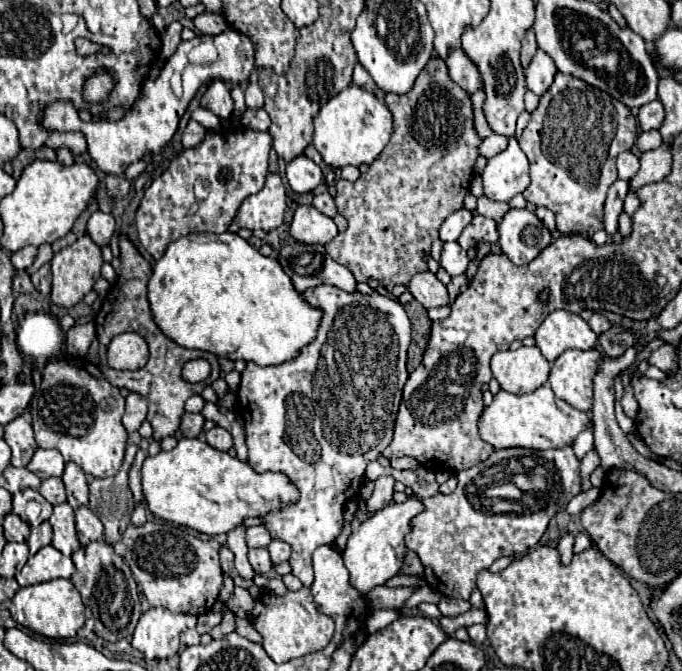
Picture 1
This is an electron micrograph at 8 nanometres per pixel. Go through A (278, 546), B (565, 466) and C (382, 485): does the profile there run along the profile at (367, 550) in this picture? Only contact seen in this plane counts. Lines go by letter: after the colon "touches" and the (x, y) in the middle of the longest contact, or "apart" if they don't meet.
A: apart
B: touches (410, 525)
C: touches (383, 507)

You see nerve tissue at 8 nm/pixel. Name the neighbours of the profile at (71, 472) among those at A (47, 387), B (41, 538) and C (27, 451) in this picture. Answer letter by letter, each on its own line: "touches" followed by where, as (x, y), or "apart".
A: touches (80, 467)
B: apart
C: apart

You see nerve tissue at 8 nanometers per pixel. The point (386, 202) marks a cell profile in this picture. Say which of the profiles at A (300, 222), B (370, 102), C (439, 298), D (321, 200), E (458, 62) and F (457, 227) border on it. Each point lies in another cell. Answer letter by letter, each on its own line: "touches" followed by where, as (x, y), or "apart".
A: touches (332, 238)
B: touches (392, 127)
C: touches (416, 274)
D: touches (335, 204)
E: touches (454, 81)
F: touches (444, 220)

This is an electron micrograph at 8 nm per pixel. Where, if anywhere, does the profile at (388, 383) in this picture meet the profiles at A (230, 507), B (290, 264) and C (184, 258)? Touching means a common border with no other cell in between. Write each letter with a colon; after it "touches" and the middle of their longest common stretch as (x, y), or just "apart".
A: touches (290, 481)
B: touches (332, 285)
C: touches (304, 346)

